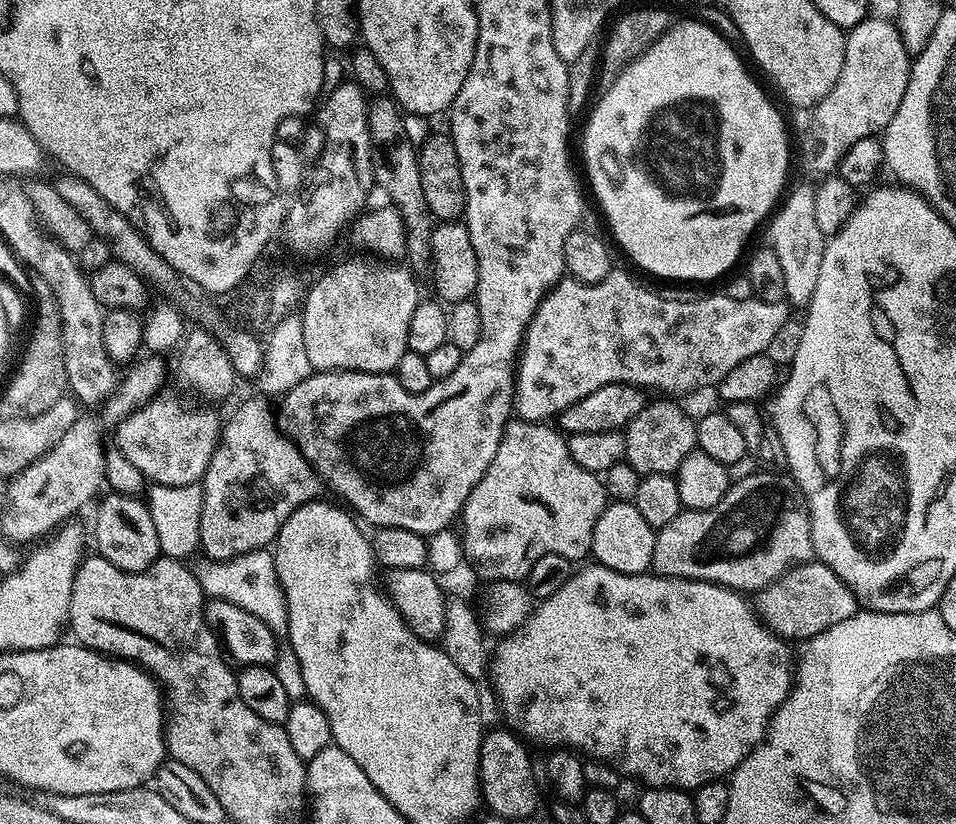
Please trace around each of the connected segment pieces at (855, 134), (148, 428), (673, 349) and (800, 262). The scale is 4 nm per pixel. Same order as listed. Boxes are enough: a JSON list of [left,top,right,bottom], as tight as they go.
[[812,18,912,173],[114,396,222,486],[514,270,789,421],[768,182,827,309]]

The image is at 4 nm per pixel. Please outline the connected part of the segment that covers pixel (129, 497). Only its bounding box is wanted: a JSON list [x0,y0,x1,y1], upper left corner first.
[95,491,162,572]

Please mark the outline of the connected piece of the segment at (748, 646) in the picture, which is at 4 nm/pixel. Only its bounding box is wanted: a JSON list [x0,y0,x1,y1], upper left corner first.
[490,562,794,790]

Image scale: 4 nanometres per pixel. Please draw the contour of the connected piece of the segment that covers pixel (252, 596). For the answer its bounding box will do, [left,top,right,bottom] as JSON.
[197,548,288,636]

